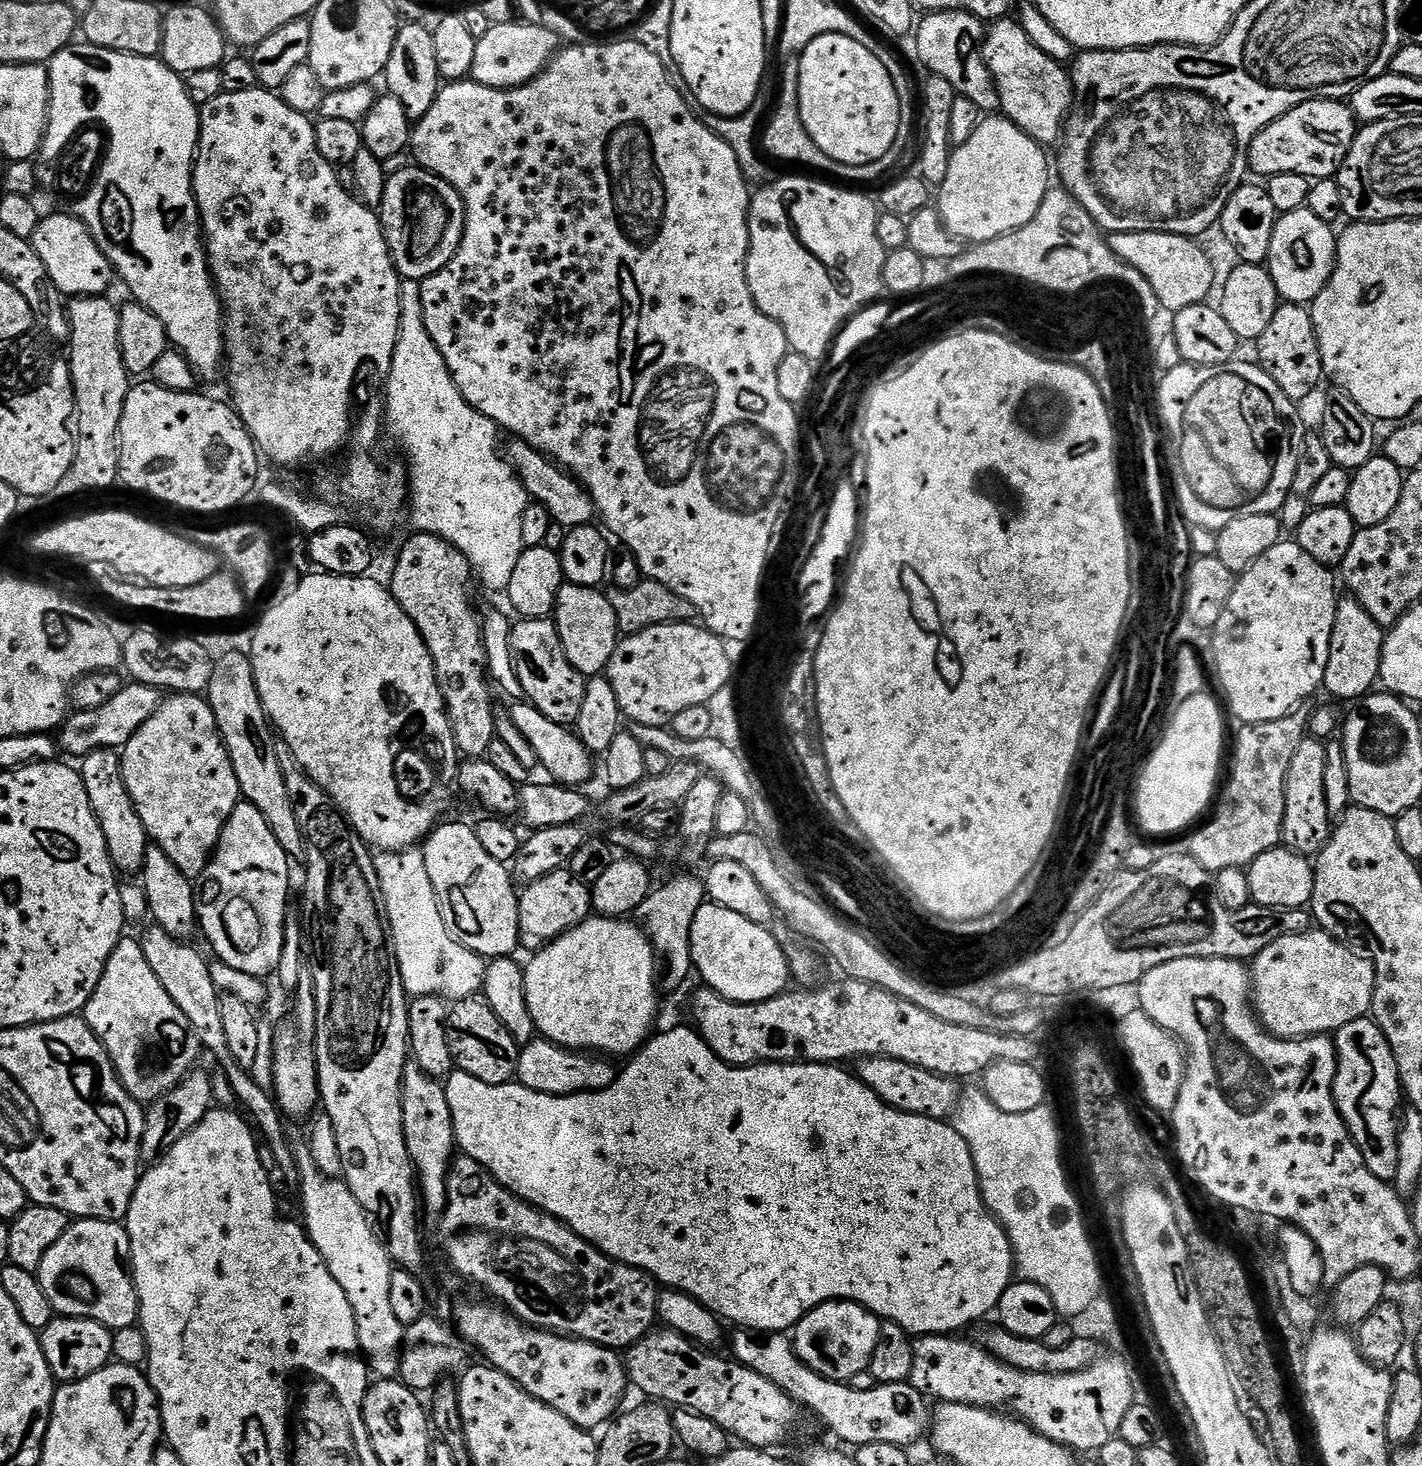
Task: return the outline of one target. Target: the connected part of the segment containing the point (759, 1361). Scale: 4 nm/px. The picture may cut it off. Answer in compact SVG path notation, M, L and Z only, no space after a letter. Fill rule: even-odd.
M736 1330L732 1336L732 1352L736 1363L770 1378L801 1409L813 1412L838 1439L839 1443L856 1448L870 1442L890 1442L890 1446L908 1448L930 1432L930 1404L923 1392L910 1382L906 1384L877 1384L874 1390L854 1390L851 1383L831 1380L806 1366L798 1358L791 1335L782 1332Z

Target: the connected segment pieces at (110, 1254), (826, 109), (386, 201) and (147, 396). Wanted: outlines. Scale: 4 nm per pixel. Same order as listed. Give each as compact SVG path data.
M87 1218L69 1223L62 1238L58 1238L58 1242L46 1250L38 1269L40 1285L42 1290L46 1290L46 1298L50 1298L53 1313L86 1318L113 1330L133 1327L140 1315L140 1299L136 1296L136 1283L132 1280L131 1258L130 1238L123 1223Z
M842 34L814 38L798 60L802 122L806 122L806 134L814 138L814 146L846 166L878 162L898 138L898 90L894 90L886 66L878 62L869 45Z
M409 166L401 172L389 175L378 215L384 226L388 253L392 255L397 272L406 280L423 282L427 276L442 270L452 261L452 256L460 245L460 239L464 236L464 203L458 190L454 190L454 186L441 176L435 176L419 166Z
M145 382L129 387L120 423L120 475L119 483L145 492L164 504L185 508L188 512L224 512L253 495L260 476L260 460L252 435L244 428L240 416L231 403L212 401L200 396L199 391L175 392Z

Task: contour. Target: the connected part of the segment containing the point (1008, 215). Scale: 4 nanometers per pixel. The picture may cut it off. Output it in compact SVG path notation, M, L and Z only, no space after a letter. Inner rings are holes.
M988 114L962 146L952 148L946 178L938 186L938 211L942 222L969 245L985 244L1018 230L1038 214L1042 198L1050 191L1050 156L1003 114Z

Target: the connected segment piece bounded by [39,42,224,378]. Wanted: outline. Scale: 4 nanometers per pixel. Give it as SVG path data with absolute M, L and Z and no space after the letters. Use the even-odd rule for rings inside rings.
M73 42L63 48L57 56L47 65L48 81L50 82L50 102L48 103L48 125L44 131L44 141L40 147L39 159L53 160L61 159L62 153L69 147L68 144L76 136L76 131L83 124L92 124L97 120L102 127L108 131L108 153L99 165L96 178L90 187L83 193L84 201L80 204L78 215L84 221L84 225L90 230L94 242L106 254L106 258L112 263L113 273L124 279L126 287L132 291L131 299L140 304L162 326L168 335L168 342L171 347L176 348L190 362L197 377L212 376L216 371L221 371L224 358L224 305L220 302L220 295L216 292L216 285L212 283L212 272L208 269L208 249L204 247L204 233L200 226L200 211L196 205L196 195L192 189L192 166L196 163L196 147L200 141L200 110L198 105L190 102L190 94L186 94L184 76L181 73L170 70L164 65L163 59L155 56L131 56L125 52L115 52L99 48L87 42Z

